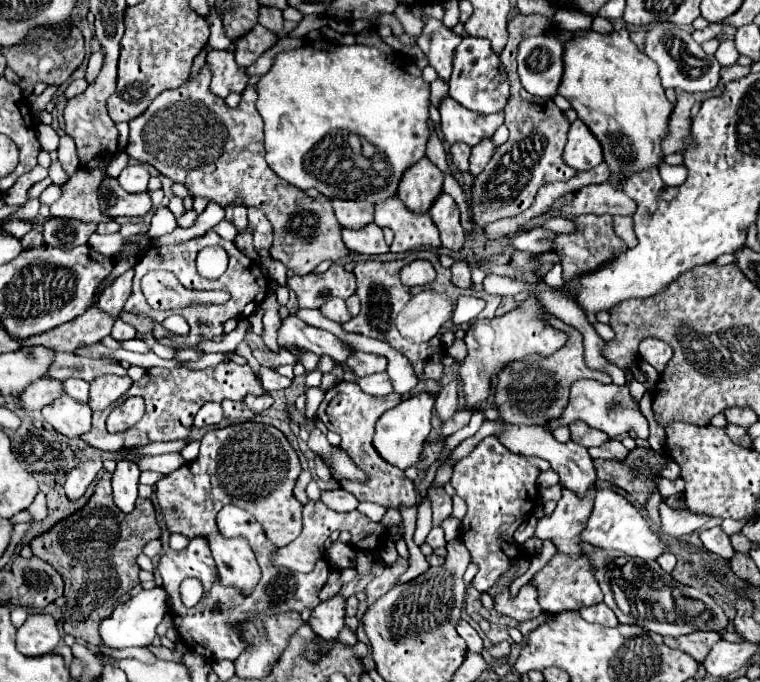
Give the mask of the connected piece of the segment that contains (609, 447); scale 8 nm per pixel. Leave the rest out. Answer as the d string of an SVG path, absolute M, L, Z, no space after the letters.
M607 440L603 446L589 448L589 454L593 458L605 458L605 460L621 460L621 462L625 462L629 450L621 442L617 442L617 440Z

